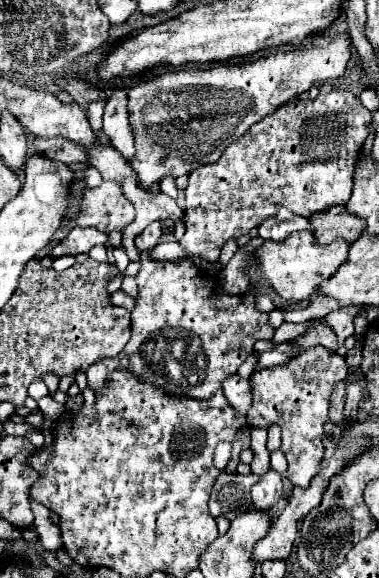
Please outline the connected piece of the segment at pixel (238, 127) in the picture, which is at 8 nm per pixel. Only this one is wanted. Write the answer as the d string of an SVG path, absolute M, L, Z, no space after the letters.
M313 37L305 47L297 47L293 51L279 51L269 57L261 57L249 63L225 63L215 65L211 69L181 69L181 71L165 71L149 81L143 81L129 89L129 125L135 137L135 155L129 161L141 189L159 193L159 181L167 175L179 177L189 175L193 169L215 163L223 155L223 151L247 133L251 125L261 121L263 117L275 113L287 101L297 99L301 93L309 91L311 85L319 81L337 79L345 73L349 55L349 41L341 39L323 39Z

